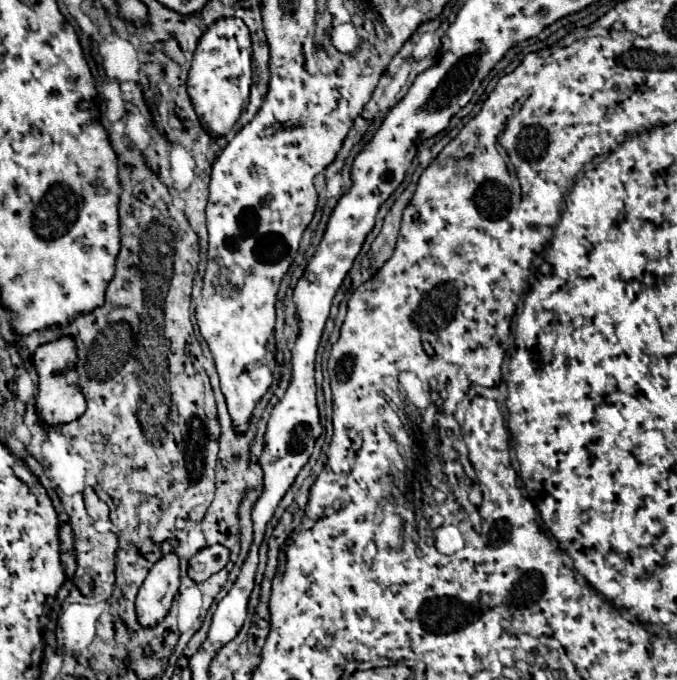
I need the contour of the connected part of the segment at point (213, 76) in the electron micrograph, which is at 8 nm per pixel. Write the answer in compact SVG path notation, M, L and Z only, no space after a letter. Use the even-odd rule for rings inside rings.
M236 17L218 19L202 33L186 83L194 111L212 139L232 131L248 101L252 82L252 39L248 27Z

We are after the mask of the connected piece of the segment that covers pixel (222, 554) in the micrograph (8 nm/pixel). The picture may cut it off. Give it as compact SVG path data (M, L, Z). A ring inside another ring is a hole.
M212 545L198 551L188 563L188 577L196 583L206 581L210 575L218 573L230 559L230 551L224 545Z

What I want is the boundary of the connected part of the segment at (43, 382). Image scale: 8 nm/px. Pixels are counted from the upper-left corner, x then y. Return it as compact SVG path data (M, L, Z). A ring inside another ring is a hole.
M62 337L54 343L46 343L36 349L34 357L34 367L38 373L38 393L36 393L36 409L38 409L38 421L46 427L56 427L70 423L78 419L86 411L86 399L80 387L68 385L64 379L64 373L68 369L74 369L76 365L76 347L72 337Z

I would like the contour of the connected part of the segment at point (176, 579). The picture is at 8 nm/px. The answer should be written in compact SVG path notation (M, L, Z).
M174 553L152 565L136 595L136 617L142 627L156 627L168 613L180 585L180 567Z

